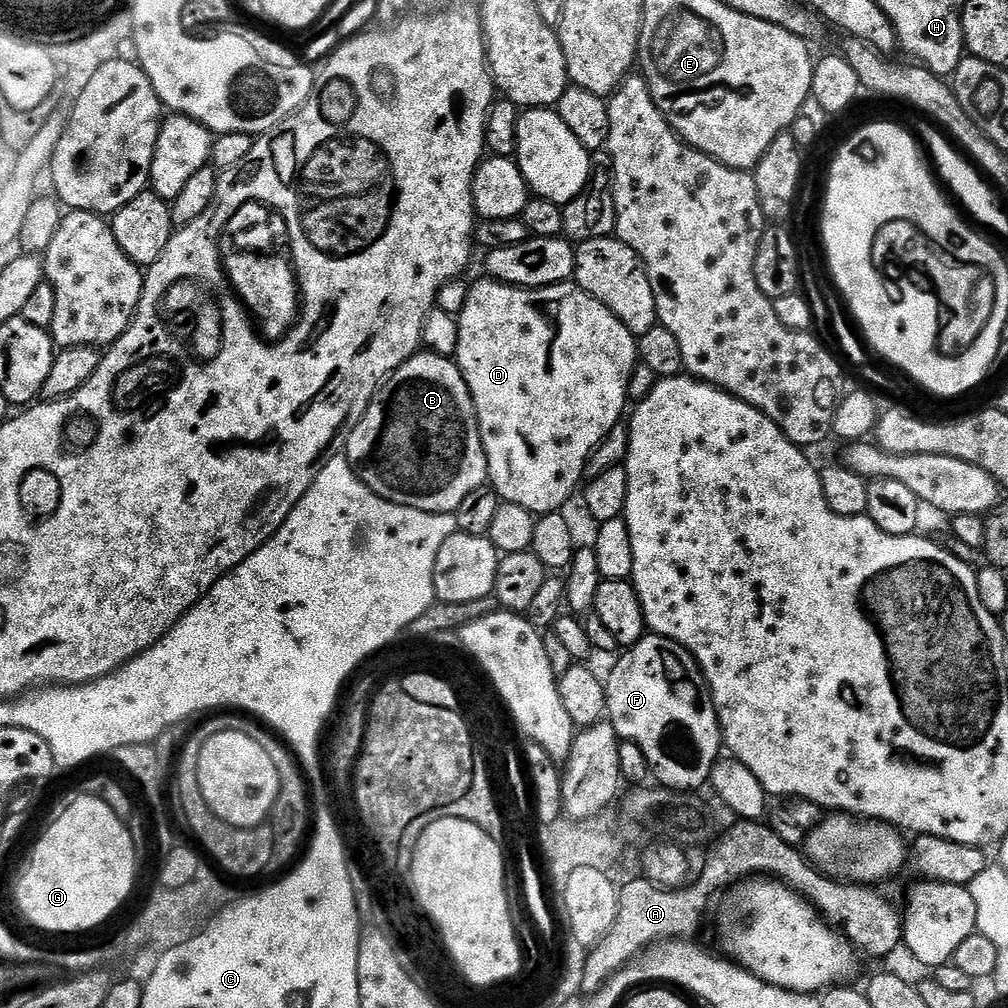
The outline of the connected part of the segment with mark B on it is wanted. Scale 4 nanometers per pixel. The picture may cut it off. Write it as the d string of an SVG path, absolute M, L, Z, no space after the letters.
M424 350L409 358L401 368L383 381L372 395L367 410L347 433L346 455L352 469L374 494L395 504L427 512L456 513L458 506L474 490L485 487L488 463L480 437L476 407L464 375L455 359Z

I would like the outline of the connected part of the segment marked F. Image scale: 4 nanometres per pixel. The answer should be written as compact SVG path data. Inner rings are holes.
M646 634L639 642L631 645L628 652L606 676L607 719L614 726L621 741L634 742L646 754L650 762L655 783L674 792L695 793L709 783L712 768L722 756L722 737L712 691L696 665L696 659L681 644L665 636Z

